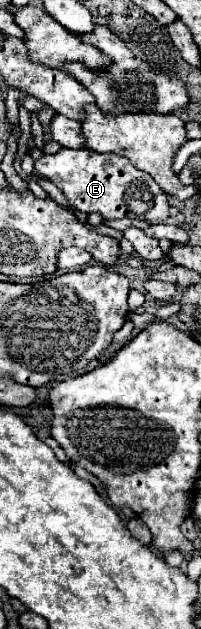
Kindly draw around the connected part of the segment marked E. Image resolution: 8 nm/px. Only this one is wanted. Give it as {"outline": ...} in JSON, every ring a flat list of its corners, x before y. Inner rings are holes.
{"outline":[[60,148,56,154,44,154,36,160,36,172,50,182,54,182,68,202,84,212,100,212,106,220,116,218,140,218,150,224,162,224,168,220,168,194,160,190,156,180,136,168,128,158,118,154,100,154,92,150,72,150]]}

